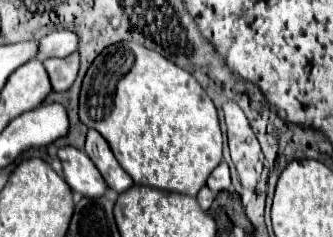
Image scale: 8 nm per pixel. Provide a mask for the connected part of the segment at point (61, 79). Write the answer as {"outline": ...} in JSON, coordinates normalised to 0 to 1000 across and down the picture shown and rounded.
{"outline":[[[228,219],[216,236],[198,236],[198,245],[132,253],[132,287],[150,321],[156,380],[162,388],[198,388],[216,363],[216,346],[228,338],[234,278],[240,278],[240,245]]]}

